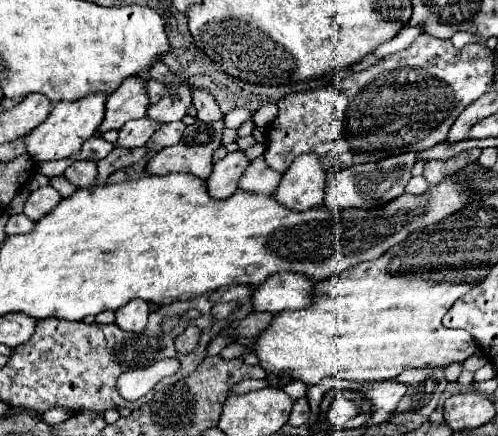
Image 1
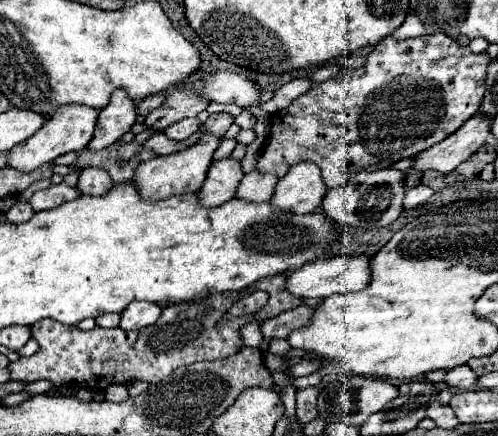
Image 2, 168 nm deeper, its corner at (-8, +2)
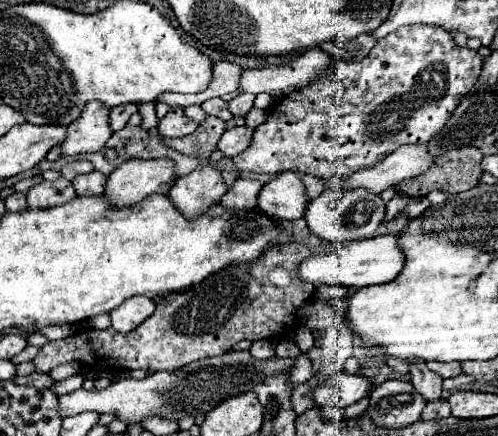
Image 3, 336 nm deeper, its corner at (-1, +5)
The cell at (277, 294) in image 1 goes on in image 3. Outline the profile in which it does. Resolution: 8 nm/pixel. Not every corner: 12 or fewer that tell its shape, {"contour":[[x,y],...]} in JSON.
{"contour":[[375,235],[307,257],[315,287],[389,283],[401,271],[397,235]]}

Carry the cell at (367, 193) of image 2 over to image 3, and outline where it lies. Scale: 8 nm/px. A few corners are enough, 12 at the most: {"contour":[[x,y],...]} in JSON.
{"contour":[[363,187],[325,189],[307,205],[311,233],[333,243],[381,227],[385,201]]}

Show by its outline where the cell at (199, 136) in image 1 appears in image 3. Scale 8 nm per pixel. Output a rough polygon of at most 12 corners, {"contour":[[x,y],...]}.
{"contour":[[129,159],[109,175],[103,195],[129,207],[169,193],[173,159]]}

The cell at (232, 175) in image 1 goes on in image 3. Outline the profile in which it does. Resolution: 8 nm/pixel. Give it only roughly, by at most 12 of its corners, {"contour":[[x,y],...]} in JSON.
{"contour":[[215,167],[179,177],[169,199],[189,219],[219,203],[227,185]]}

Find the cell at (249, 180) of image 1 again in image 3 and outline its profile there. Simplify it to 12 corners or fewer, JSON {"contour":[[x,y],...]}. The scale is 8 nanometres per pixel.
{"contour":[[237,179],[223,195],[229,209],[253,209],[263,183]]}

